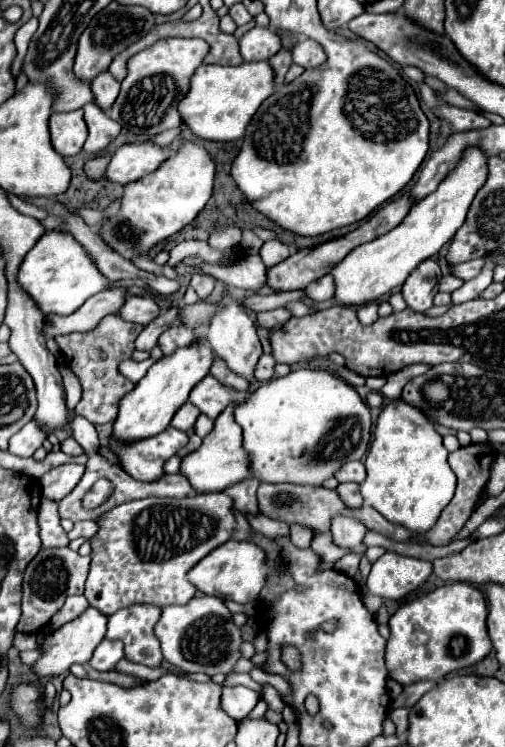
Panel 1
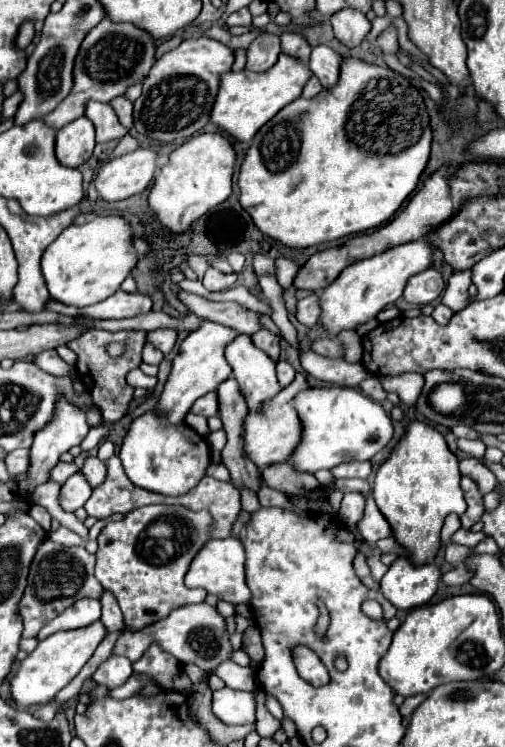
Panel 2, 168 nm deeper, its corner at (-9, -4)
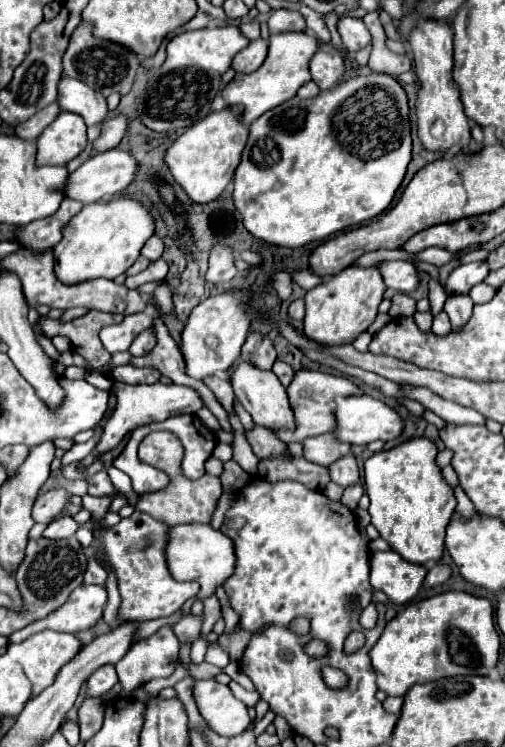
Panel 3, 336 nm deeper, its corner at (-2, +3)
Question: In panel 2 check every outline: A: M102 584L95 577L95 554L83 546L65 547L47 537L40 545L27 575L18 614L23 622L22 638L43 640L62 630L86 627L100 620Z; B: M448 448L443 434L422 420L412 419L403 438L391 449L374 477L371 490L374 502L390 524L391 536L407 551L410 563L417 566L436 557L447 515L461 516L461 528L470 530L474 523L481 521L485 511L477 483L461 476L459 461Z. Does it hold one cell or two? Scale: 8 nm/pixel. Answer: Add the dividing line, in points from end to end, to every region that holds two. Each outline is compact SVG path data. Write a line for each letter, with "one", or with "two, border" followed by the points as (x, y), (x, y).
A: two, border (98, 599), (92, 597), (78, 598), (52, 618), (35, 635), (35, 638)
B: two, border (461, 476), (460, 487), (466, 504), (466, 508), (461, 515)

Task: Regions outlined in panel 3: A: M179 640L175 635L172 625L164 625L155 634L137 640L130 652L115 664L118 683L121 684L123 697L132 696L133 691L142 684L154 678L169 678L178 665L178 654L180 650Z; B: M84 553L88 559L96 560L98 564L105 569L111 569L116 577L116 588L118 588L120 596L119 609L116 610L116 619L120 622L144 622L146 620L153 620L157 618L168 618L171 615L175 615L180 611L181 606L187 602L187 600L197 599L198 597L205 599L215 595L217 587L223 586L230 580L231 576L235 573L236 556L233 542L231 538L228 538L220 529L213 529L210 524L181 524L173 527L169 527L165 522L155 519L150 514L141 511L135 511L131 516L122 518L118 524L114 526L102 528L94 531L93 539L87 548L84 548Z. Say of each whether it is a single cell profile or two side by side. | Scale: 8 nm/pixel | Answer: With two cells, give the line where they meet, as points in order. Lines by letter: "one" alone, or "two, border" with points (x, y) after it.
A: one
B: two, border (170, 527), (165, 549), (168, 571), (178, 581), (196, 582), (199, 585), (199, 596)

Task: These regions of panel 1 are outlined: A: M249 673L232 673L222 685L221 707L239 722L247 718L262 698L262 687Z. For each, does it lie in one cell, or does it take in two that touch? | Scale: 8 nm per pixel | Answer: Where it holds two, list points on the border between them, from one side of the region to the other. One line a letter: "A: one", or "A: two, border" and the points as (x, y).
A: two, border (222, 688), (242, 684), (253, 688), (261, 694)

